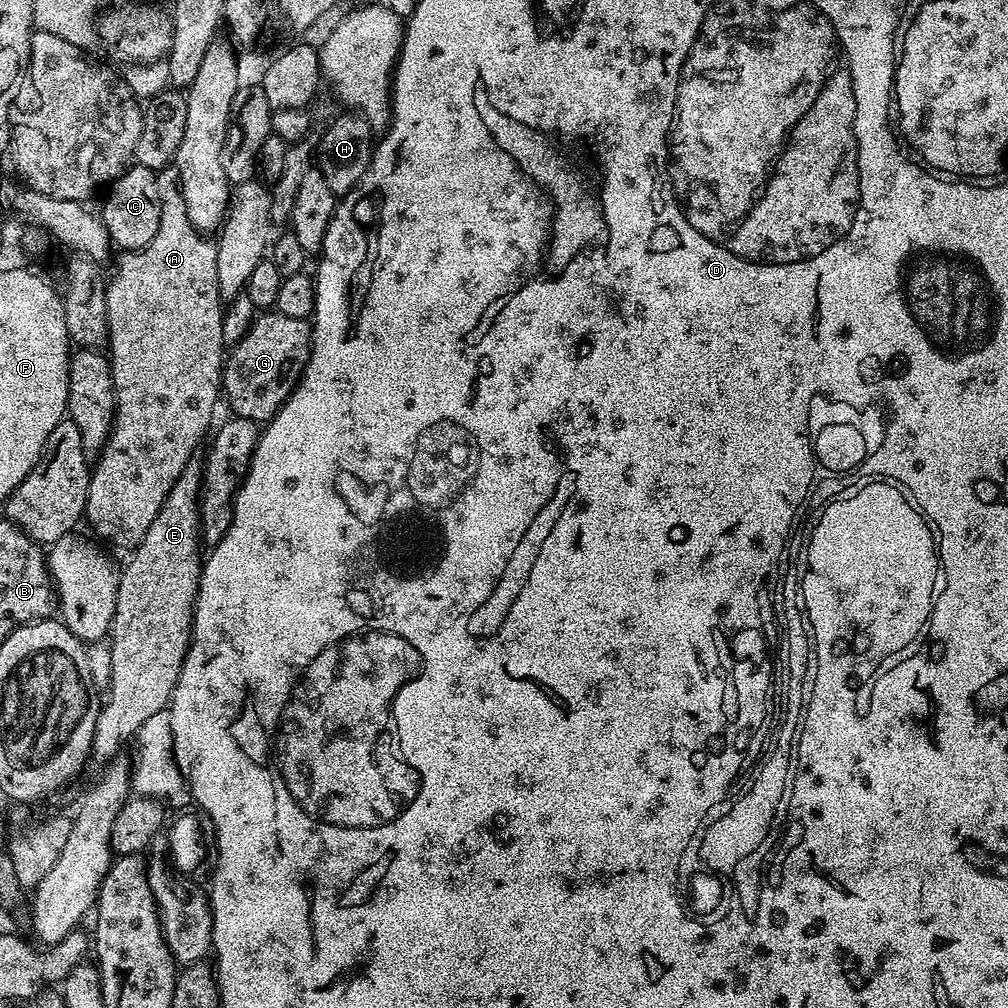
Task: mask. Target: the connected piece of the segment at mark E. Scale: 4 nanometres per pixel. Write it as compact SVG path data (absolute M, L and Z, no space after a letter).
M193 458L184 467L182 474L178 474L178 482L174 482L170 494L166 494L166 502L162 502L162 510L158 510L158 518L154 518L154 522L150 522L150 530L146 530L146 534L141 538L131 555L129 555L133 556L129 558L128 565L123 565L120 581L118 582L117 605L114 606L114 616L110 631L110 670L112 671L112 677L110 677L106 689L108 700L106 696L106 699L100 705L100 713L98 714L98 722L94 726L94 740L90 753L91 759L93 761L97 760L100 766L107 765L119 753L116 751L127 740L129 743L135 737L139 728L142 727L148 718L165 711L169 707L172 699L172 691L176 689L176 683L182 670L182 662L188 653L188 641L192 639L192 612L196 608L196 595L198 594L198 586L200 585L200 570L202 567L202 552L200 556L200 548L202 549L200 538L200 484L202 481L204 481L204 465L199 459Z

